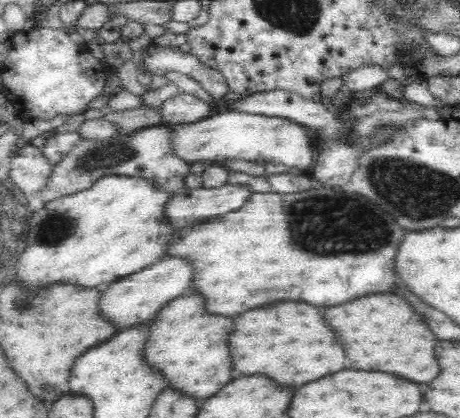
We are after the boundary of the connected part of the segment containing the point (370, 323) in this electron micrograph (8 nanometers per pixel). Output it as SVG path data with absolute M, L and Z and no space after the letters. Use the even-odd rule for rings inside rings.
M388 292L368 294L342 305L324 309L320 315L344 353L344 369L382 371L410 383L430 383L438 365L432 357L432 333L398 297Z

